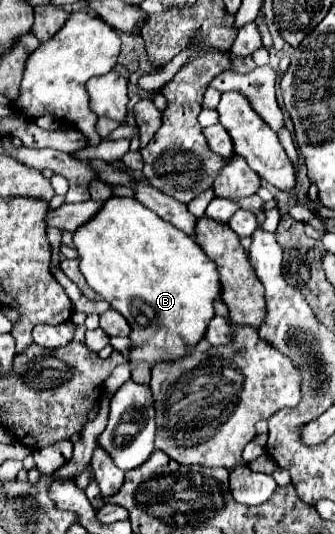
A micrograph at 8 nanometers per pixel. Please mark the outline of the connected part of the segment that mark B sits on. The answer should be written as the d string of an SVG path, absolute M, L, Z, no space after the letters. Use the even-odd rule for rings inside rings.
M110 197L90 221L74 231L74 247L78 251L80 271L88 285L106 299L112 309L122 313L132 327L130 367L134 367L136 361L156 365L160 361L180 359L194 351L194 345L204 337L204 329L214 315L212 301L220 293L220 281L216 265L190 235L176 229L170 221L160 219L132 197Z

